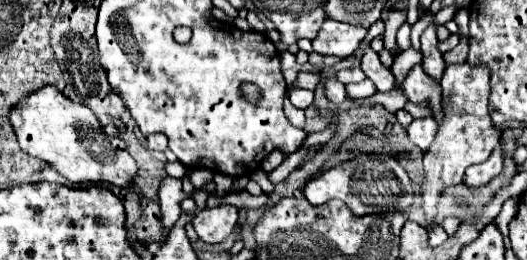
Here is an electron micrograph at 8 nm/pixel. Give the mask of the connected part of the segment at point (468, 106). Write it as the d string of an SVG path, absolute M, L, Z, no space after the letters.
M467 62L451 64L443 74L441 88L443 88L443 122L437 128L437 136L431 148L423 154L425 184L421 194L423 194L423 210L427 214L427 220L431 220L437 214L437 198L443 192L443 188L461 184L465 170L473 164L485 162L501 138L501 132L493 128L493 122L487 112L487 102L489 102L487 66L469 66Z

